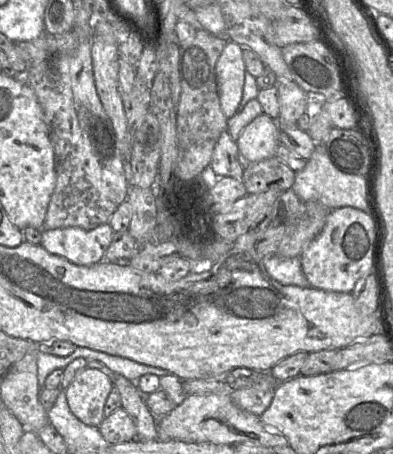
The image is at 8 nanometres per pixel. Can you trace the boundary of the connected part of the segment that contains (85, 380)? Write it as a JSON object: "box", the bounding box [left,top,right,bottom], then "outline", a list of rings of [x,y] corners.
{"box":[65,369,114,427],"outline":[[[98,369],[81,370],[65,390],[71,412],[84,424],[98,427],[103,419],[104,406],[114,383],[112,377]]]}

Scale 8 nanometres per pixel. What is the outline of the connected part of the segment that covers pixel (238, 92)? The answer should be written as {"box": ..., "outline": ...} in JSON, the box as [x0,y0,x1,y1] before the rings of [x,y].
{"box":[215,40,247,118],"outline":[[[227,40],[215,67],[220,106],[227,118],[237,113],[242,100],[247,73],[242,50],[242,46]]]}

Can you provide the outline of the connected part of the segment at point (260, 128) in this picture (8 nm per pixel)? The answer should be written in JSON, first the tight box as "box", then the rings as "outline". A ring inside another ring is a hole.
{"box":[236,114,279,163],"outline":[[[266,114],[252,120],[236,140],[239,154],[249,163],[274,157],[279,144],[279,125]]]}

